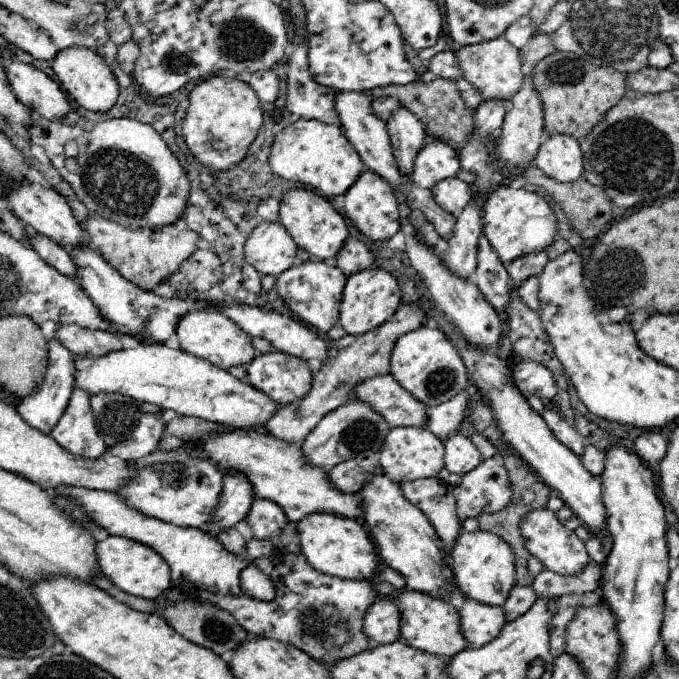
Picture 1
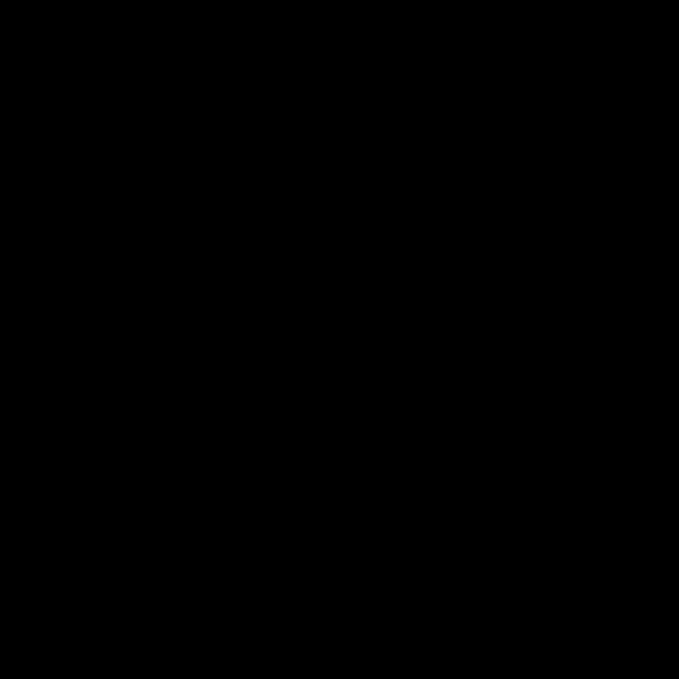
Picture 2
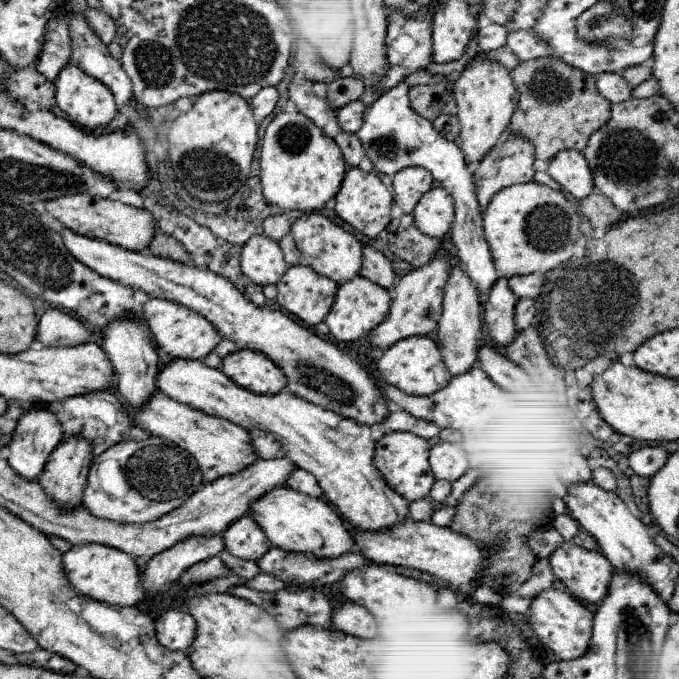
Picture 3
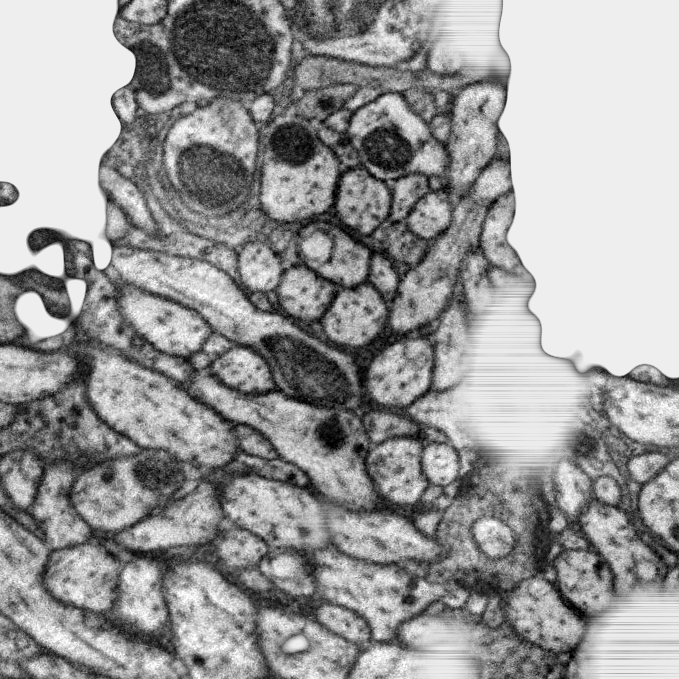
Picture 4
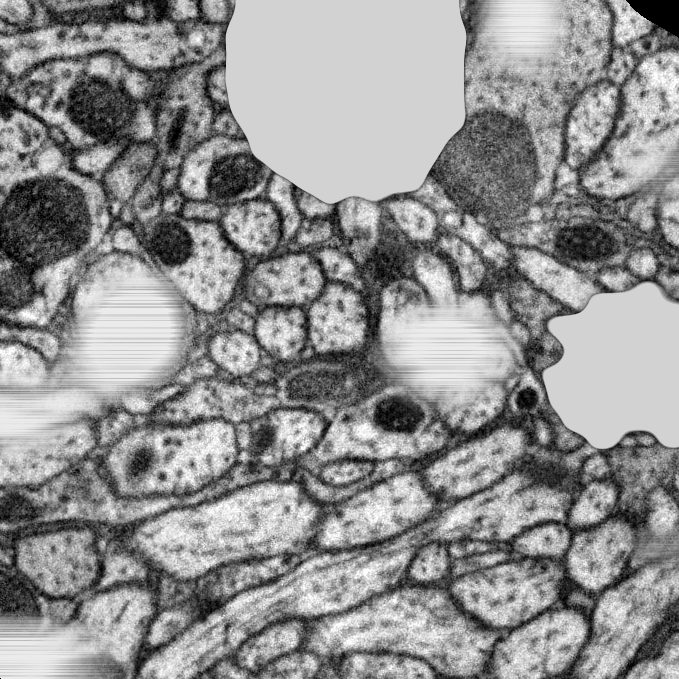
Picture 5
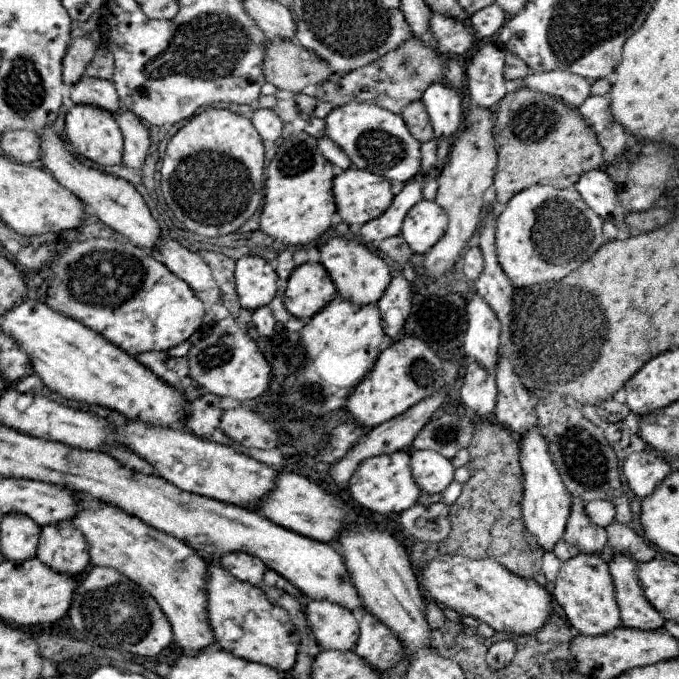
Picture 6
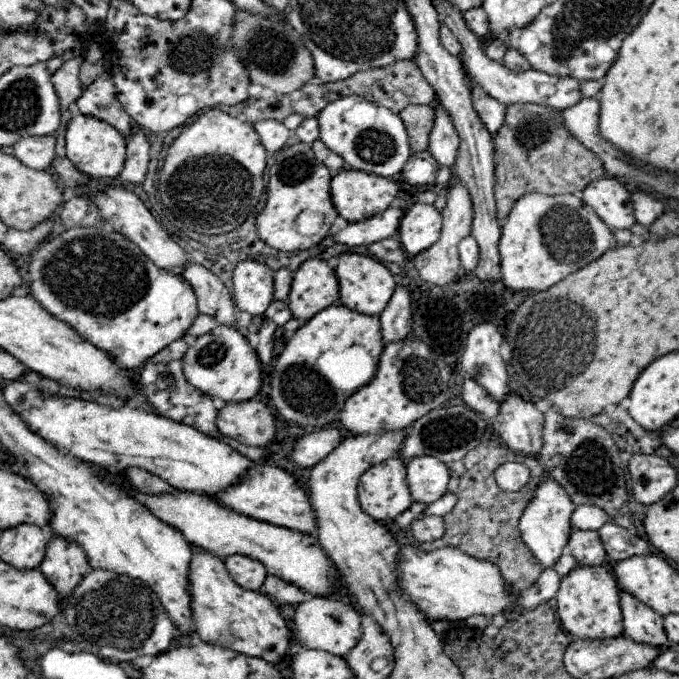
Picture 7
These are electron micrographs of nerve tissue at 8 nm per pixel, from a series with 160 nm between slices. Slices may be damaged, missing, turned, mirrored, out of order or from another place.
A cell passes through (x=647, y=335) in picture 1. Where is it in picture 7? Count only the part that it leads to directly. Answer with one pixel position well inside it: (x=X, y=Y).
(x=671, y=386)

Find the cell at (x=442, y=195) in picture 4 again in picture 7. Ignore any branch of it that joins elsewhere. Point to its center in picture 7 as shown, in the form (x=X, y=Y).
(x=420, y=227)

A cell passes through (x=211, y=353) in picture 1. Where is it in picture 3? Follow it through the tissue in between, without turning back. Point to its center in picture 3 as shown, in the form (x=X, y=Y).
(x=184, y=334)

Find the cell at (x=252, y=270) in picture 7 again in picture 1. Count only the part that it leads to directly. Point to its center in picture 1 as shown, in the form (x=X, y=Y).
(x=270, y=249)

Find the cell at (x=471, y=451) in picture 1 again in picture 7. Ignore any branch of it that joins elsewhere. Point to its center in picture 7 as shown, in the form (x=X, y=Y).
(x=428, y=479)

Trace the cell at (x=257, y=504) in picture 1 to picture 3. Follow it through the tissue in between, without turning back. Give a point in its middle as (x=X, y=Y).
(x=245, y=539)

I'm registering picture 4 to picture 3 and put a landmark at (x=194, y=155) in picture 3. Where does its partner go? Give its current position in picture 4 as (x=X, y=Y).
(x=194, y=155)

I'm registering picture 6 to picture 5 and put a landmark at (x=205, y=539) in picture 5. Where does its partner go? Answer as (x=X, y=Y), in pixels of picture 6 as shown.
(x=103, y=381)

